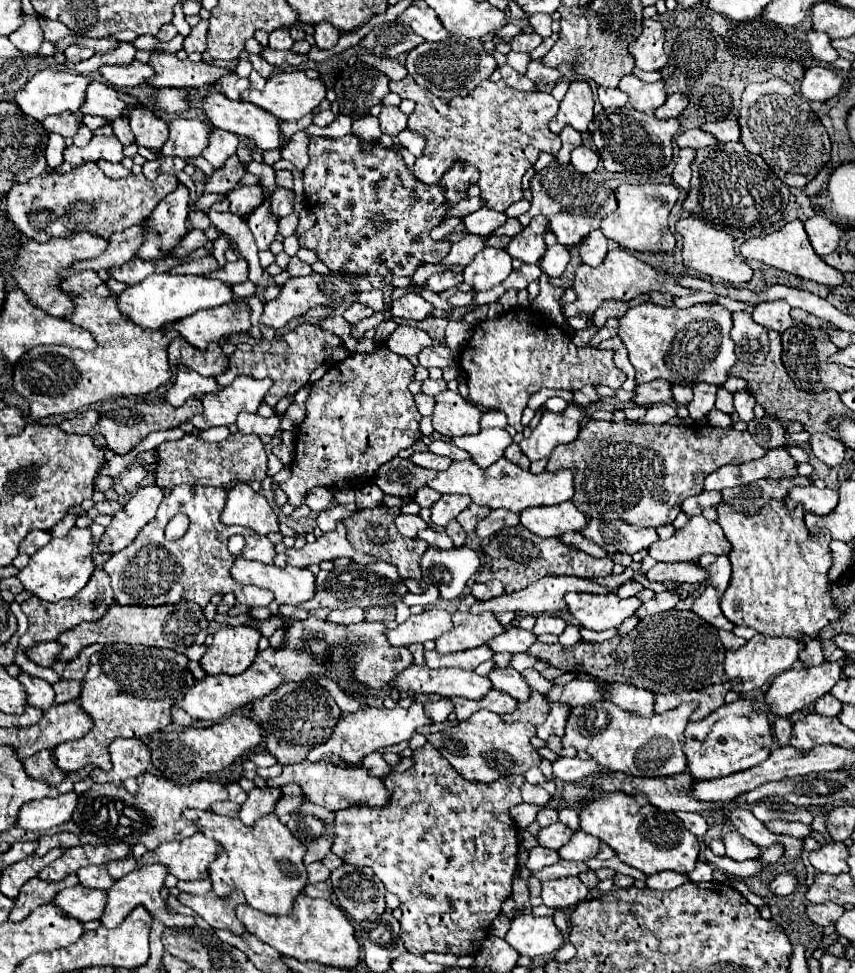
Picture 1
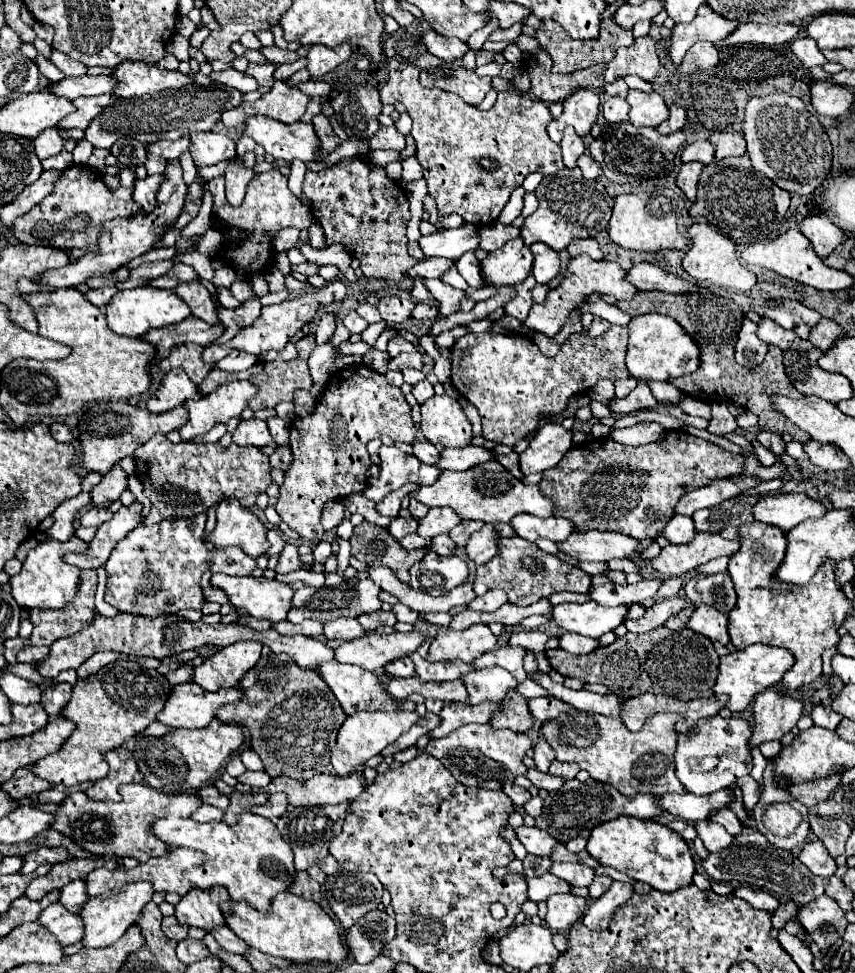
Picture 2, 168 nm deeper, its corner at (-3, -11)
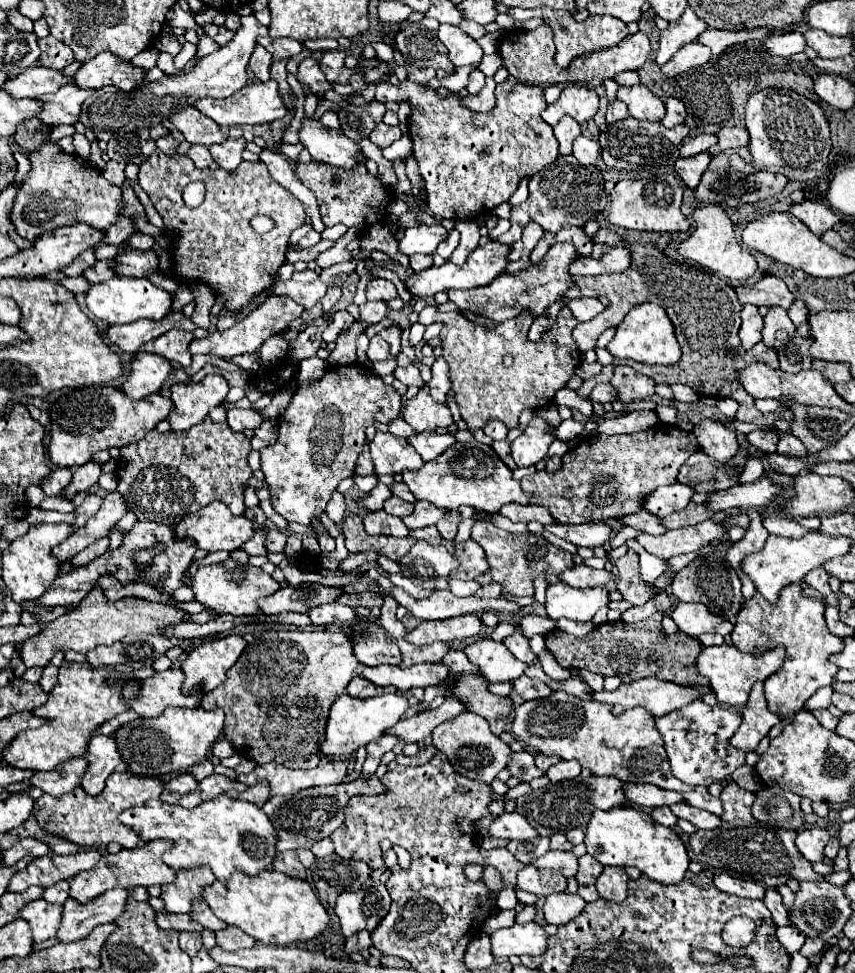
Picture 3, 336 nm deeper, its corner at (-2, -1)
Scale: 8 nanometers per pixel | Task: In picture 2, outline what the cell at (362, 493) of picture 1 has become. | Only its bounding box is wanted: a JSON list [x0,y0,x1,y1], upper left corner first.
[364,447,440,503]

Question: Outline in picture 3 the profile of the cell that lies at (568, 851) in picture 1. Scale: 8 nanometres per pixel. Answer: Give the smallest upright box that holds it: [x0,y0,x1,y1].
[533,851,579,879]

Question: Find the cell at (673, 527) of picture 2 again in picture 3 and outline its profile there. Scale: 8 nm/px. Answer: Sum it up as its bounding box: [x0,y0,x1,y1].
[617,511,663,535]

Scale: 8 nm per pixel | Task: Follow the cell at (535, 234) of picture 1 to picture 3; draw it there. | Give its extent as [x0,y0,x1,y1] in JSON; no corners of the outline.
[405,241,509,297]

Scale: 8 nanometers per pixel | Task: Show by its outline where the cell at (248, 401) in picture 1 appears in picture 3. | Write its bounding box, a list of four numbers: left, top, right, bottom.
[167,373,229,431]

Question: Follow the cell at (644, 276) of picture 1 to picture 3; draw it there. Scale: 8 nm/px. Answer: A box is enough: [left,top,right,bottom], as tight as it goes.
[449,243,577,321]

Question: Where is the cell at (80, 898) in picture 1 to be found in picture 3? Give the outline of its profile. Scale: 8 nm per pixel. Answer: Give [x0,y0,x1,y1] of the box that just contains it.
[21,899,61,943]

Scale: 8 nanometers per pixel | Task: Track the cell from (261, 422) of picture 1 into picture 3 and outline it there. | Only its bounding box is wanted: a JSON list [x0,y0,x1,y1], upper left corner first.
[227,409,263,431]

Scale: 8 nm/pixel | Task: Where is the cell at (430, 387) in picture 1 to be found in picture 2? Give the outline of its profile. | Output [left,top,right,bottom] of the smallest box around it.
[412,381,434,403]

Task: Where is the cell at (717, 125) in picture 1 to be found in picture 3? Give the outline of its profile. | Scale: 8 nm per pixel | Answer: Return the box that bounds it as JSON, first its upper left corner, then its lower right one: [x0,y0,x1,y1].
[708,127,749,156]

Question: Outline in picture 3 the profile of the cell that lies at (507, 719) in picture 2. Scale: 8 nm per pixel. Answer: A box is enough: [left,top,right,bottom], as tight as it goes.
[449,673,513,735]

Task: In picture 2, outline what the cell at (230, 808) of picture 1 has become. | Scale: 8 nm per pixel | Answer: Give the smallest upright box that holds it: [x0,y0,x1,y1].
[192,805,224,823]

